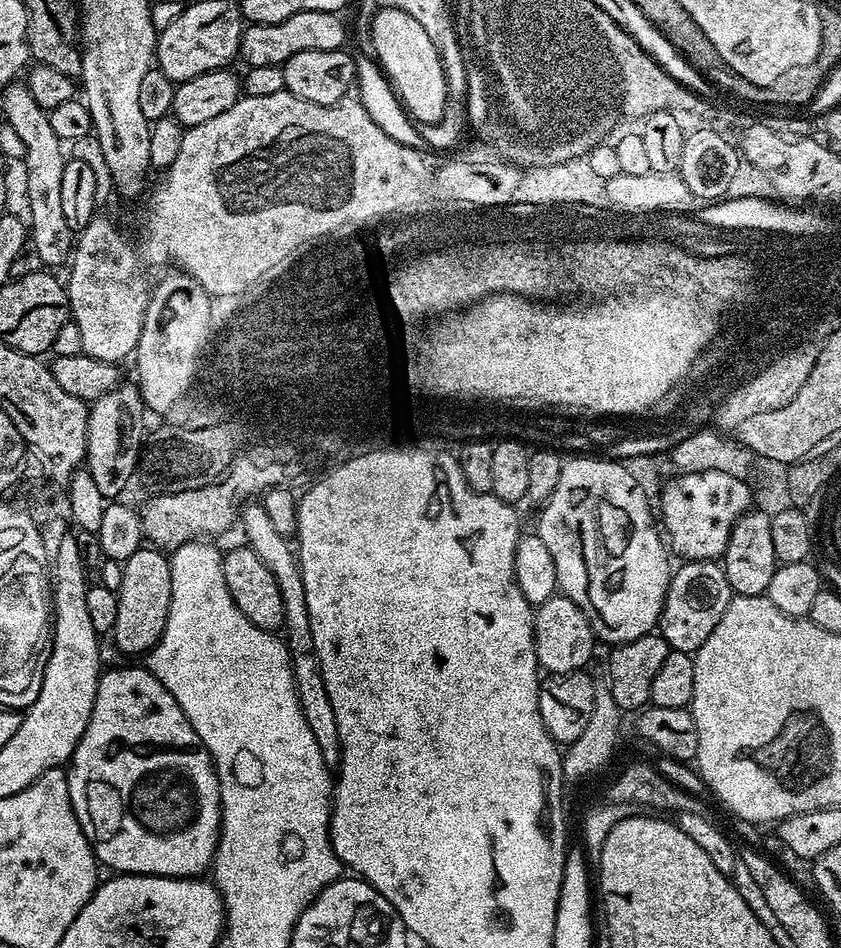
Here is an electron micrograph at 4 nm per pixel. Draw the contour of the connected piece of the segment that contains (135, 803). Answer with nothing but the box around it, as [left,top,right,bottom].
[66,667,220,878]

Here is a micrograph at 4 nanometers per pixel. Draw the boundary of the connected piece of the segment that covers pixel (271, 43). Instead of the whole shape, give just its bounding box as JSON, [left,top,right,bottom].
[239,10,348,68]

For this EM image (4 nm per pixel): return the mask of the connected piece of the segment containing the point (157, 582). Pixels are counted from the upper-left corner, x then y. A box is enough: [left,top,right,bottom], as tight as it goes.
[110,546,170,656]

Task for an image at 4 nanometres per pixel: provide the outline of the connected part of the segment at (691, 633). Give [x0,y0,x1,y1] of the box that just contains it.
[658,560,734,654]

